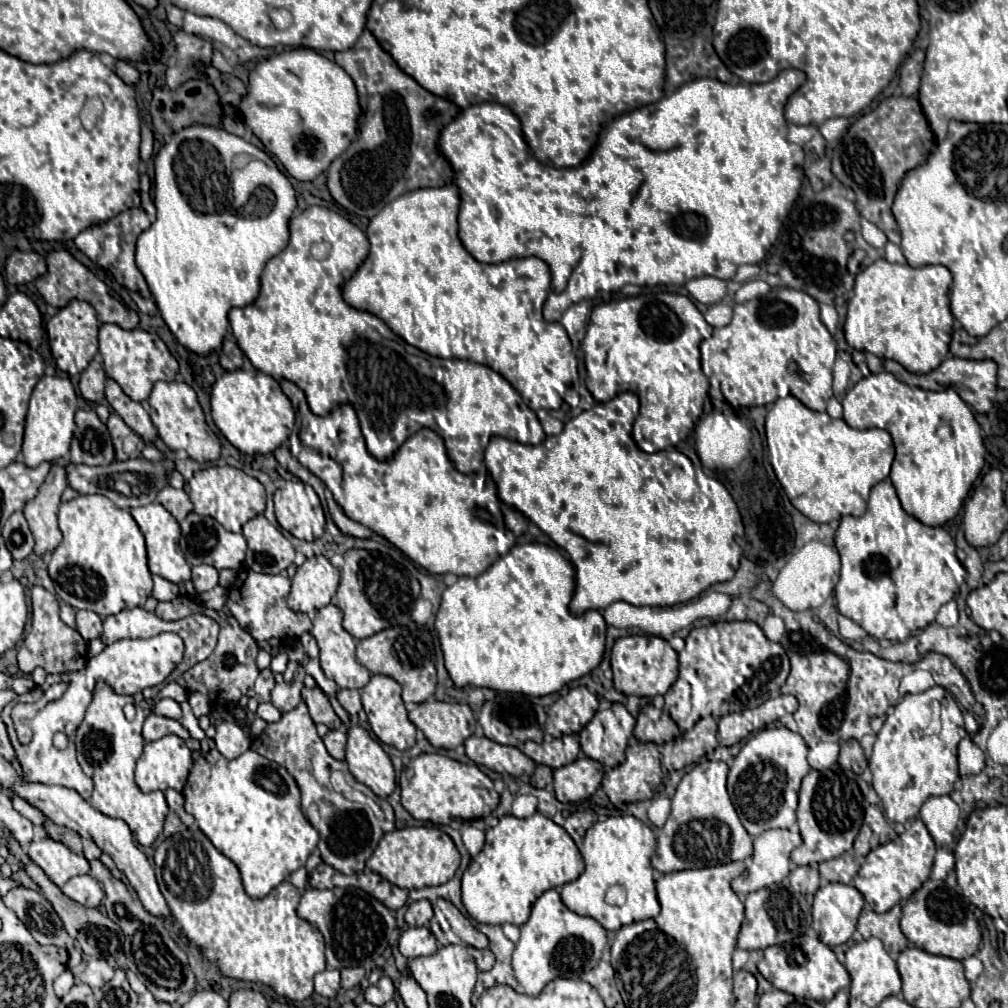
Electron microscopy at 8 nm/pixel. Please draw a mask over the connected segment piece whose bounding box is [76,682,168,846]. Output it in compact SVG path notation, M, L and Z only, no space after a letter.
M96 682L92 702L76 732L76 750L84 774L88 774L94 780L90 806L94 806L96 810L100 810L110 818L124 820L132 830L134 838L140 840L142 846L150 846L162 832L162 824L168 814L168 804L162 792L144 794L134 782L134 766L144 748L142 724L146 716L144 710L138 706L136 718L128 722L122 712L124 704L128 702L134 702L134 698L116 694L114 688L108 686L106 682Z

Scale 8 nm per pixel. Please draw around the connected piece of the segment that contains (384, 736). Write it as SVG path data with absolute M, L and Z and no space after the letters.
M372 676L370 682L360 690L362 692L362 706L368 716L368 724L376 738L388 746L394 746L398 750L412 748L416 742L416 726L408 720L404 702L400 698L400 684L388 676Z

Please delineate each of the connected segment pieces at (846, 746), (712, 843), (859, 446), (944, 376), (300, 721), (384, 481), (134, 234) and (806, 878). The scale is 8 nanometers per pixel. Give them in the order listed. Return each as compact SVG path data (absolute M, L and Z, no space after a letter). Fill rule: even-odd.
M844 740L840 744L838 763L842 768L854 770L856 774L862 774L868 766L864 750L856 740Z
M704 762L684 774L672 798L672 814L658 832L658 848L652 866L658 872L678 872L746 860L752 854L752 836L744 830L730 796L726 792L728 766L724 762Z
M794 396L778 398L766 414L766 444L772 468L788 496L788 500L810 520L826 524L840 520L842 516L862 516L866 512L868 494L874 484L888 478L894 460L894 444L886 430L870 428L856 430L844 420L834 420L826 412L814 412L806 408Z
M951 357L948 360L944 360L936 370L928 372L928 374L914 374L914 372L908 372L906 368L902 368L898 362L894 360L886 360L886 372L894 374L900 382L906 382L910 386L918 386L918 388L924 388L924 390L944 390L944 388L954 388L956 392L960 392L960 396L970 402L978 412L986 414L992 406L992 400L996 398L996 364L992 360L982 360L982 362L976 362L976 360L962 360L962 358Z
M300 702L300 706L296 710L282 714L280 722L268 724L266 730L258 738L252 740L252 750L258 752L260 756L284 766L288 770L288 774L296 780L296 784L302 792L302 812L320 834L318 850L322 854L322 860L326 864L334 866L336 870L340 870L342 874L362 872L366 860L376 850L378 840L388 830L388 826L392 826L394 812L392 812L392 806L386 800L378 798L370 788L366 788L364 784L358 784L354 780L354 776L348 772L346 762L338 762L326 752L324 742L316 732L316 724L312 722L312 718L308 714L306 704ZM336 770L340 770L344 774L344 780L352 790L362 792L366 798L372 798L380 806L380 810L384 814L382 820L380 818L376 820L370 806L352 802L344 794L332 790L330 774L336 772Z
M282 380L280 386L300 418L300 452L296 456L300 464L324 482L348 518L392 542L430 574L482 574L526 530L524 516L500 502L494 481L490 483L485 473L460 474L448 460L442 438L428 434L432 430L422 428L392 458L376 460L366 448L352 404L344 402L328 416L316 416L308 410L304 392L296 384ZM480 510L490 514L492 522L480 518Z
M146 198L142 202L140 208L132 208L132 210L126 210L114 218L110 218L104 226L92 226L84 232L80 232L76 238L74 238L74 244L78 246L78 250L82 250L92 262L96 262L100 268L108 270L118 284L126 286L128 290L134 290L138 294L142 294L144 298L150 298L152 292L142 276L142 272L136 268L134 264L134 250L136 250L136 240L138 236L152 226L154 222L154 204L150 198Z
M792 866L790 870L790 882L796 890L800 892L810 892L814 894L814 890L818 890L820 886L820 876L818 876L818 870L816 868L810 868L810 866Z

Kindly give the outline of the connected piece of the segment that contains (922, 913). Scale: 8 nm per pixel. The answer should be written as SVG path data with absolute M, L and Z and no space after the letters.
M940 880L924 882L924 886L906 900L906 904L902 906L900 924L902 924L904 936L914 946L938 956L964 960L976 954L980 944L980 924L970 904L964 900L962 894L958 894L946 882L940 882Z

